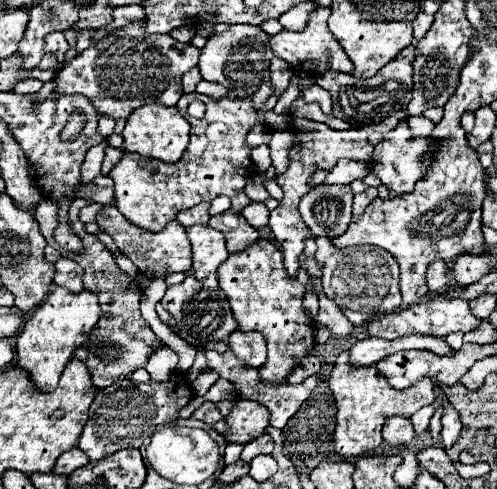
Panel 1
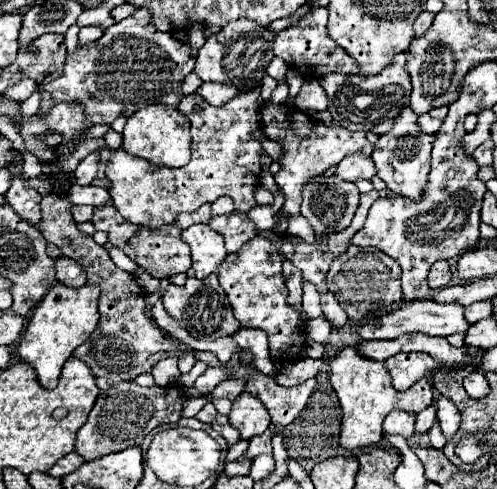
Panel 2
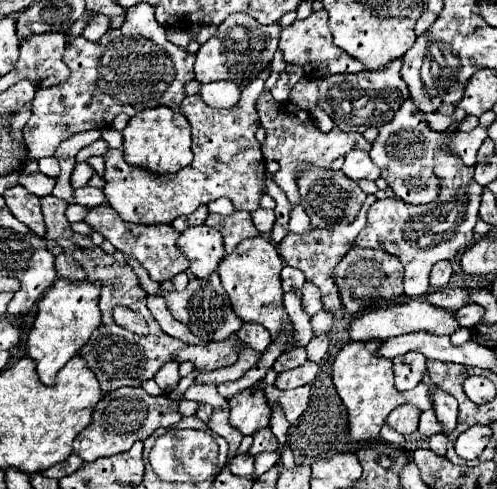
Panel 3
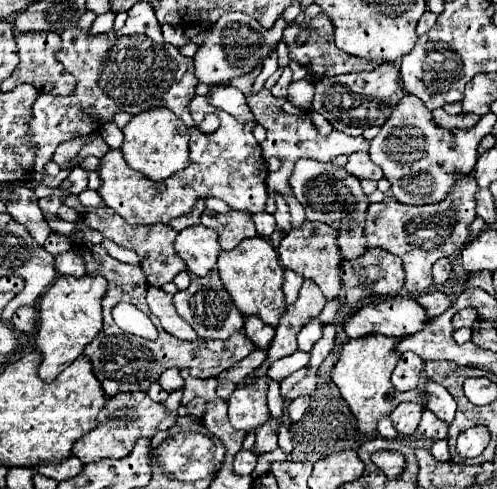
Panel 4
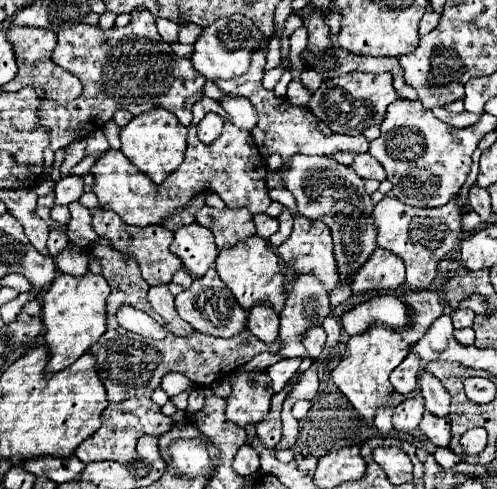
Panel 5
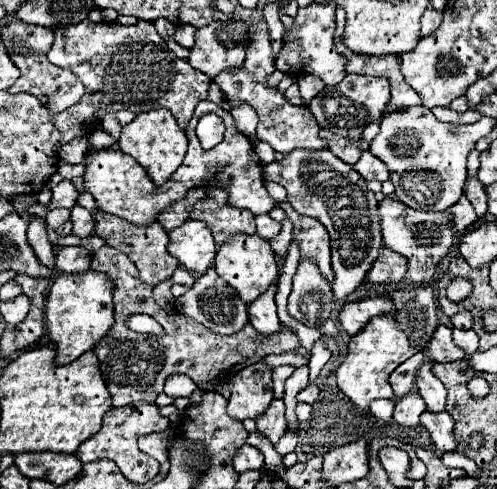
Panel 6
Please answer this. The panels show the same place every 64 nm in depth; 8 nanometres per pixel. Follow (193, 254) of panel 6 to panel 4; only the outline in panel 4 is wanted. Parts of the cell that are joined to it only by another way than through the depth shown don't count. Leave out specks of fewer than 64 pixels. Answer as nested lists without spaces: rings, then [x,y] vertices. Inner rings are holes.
[[[202,224],[182,230],[174,242],[174,248],[180,258],[184,258],[188,270],[196,276],[206,276],[216,266],[222,252],[216,232]]]

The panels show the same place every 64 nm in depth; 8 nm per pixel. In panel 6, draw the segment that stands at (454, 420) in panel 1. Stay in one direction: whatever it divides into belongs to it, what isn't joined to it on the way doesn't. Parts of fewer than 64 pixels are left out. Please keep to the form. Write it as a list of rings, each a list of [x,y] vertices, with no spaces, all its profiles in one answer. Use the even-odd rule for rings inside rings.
[[[432,362],[422,364],[422,368],[416,372],[416,386],[430,412],[444,412],[446,410],[446,388],[432,374],[430,368],[432,368]]]

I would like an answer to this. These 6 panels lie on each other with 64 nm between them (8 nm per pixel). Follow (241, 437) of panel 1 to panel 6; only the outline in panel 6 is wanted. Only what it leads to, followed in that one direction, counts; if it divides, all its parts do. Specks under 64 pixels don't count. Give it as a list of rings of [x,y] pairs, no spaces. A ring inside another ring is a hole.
[[[256,362],[240,372],[236,372],[230,380],[230,398],[228,398],[228,416],[236,420],[246,418],[258,418],[268,410],[268,404],[272,402],[272,368]]]

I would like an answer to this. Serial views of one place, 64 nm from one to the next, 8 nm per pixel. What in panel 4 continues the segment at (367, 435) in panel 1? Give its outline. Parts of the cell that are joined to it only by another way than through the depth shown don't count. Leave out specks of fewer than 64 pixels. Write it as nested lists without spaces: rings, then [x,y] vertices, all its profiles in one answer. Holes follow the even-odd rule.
[[[366,336],[362,340],[348,340],[342,346],[340,360],[332,370],[332,382],[338,386],[342,398],[348,402],[360,434],[376,434],[378,422],[394,410],[402,402],[417,402],[424,406],[424,400],[417,389],[409,392],[398,392],[392,384],[388,384],[390,374],[394,370],[394,344],[396,338],[388,336]]]

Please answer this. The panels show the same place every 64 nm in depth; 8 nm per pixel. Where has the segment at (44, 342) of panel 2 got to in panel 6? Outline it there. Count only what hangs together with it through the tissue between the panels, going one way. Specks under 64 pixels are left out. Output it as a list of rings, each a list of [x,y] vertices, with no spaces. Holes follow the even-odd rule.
[[[102,272],[60,274],[46,296],[46,328],[50,342],[56,346],[56,364],[66,366],[80,354],[94,348],[112,326],[112,282]]]

